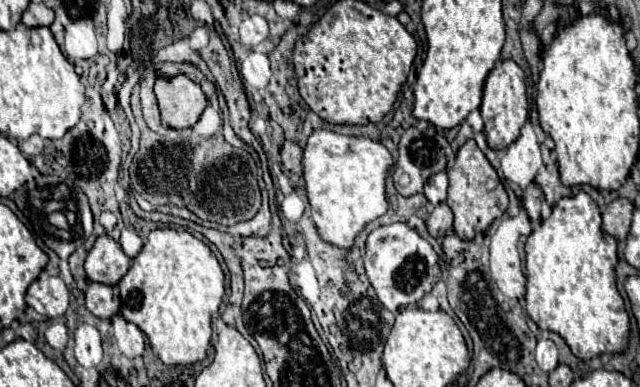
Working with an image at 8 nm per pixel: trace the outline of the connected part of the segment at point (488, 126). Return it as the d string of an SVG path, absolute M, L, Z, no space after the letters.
M502 61L498 67L494 67L484 83L484 97L480 105L482 117L484 117L484 133L486 141L492 149L502 151L510 143L516 141L522 125L528 119L528 99L526 99L526 83L524 83L524 71L514 61Z

